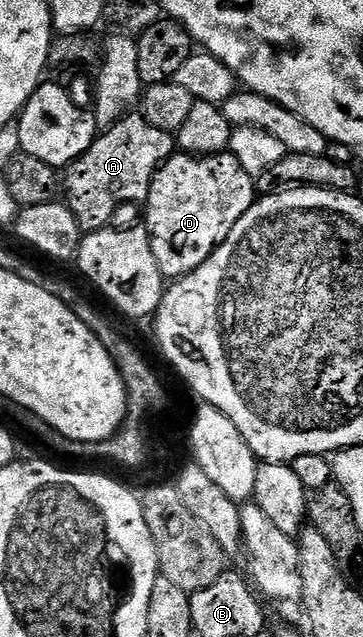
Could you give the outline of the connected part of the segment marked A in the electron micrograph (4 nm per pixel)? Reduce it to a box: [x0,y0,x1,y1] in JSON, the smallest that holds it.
[63,113,175,232]

